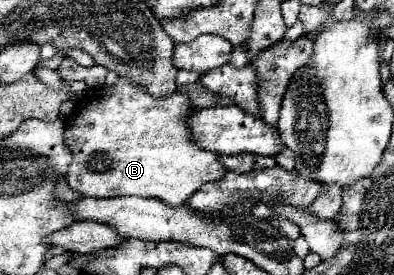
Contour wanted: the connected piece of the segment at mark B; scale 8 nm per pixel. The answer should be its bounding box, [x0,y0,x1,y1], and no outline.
[66,77,228,205]

